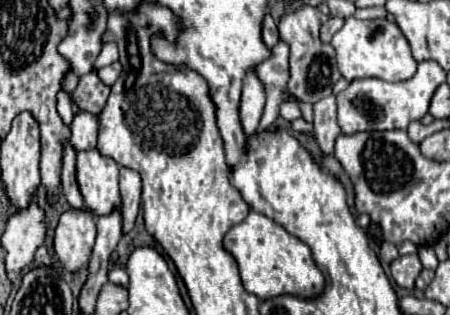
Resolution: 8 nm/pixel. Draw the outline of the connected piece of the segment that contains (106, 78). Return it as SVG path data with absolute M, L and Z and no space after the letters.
M114 62L114 64L110 64L110 66L104 66L100 72L98 72L98 78L106 84L106 86L112 86L116 80L118 80L118 76L120 76L120 62Z

